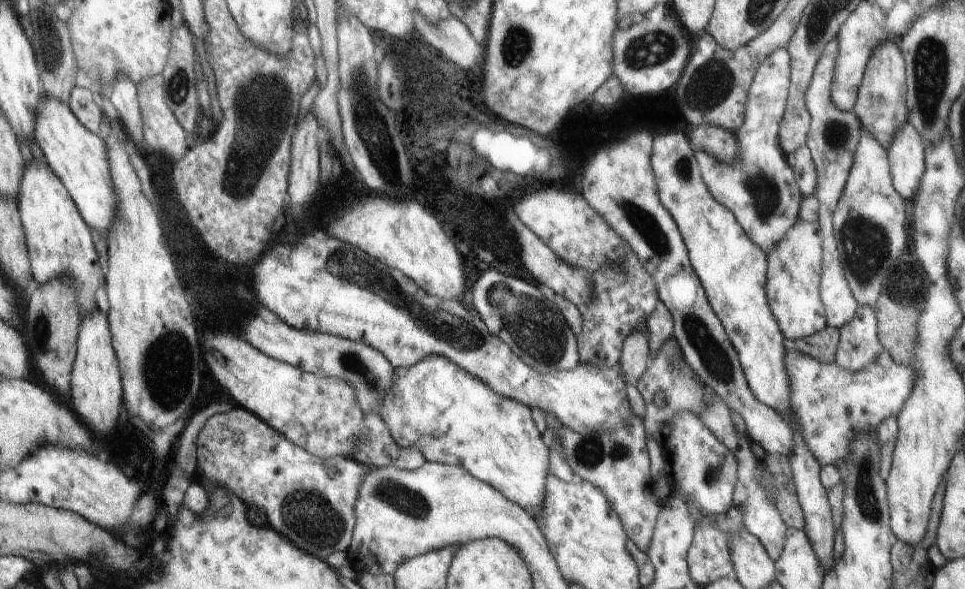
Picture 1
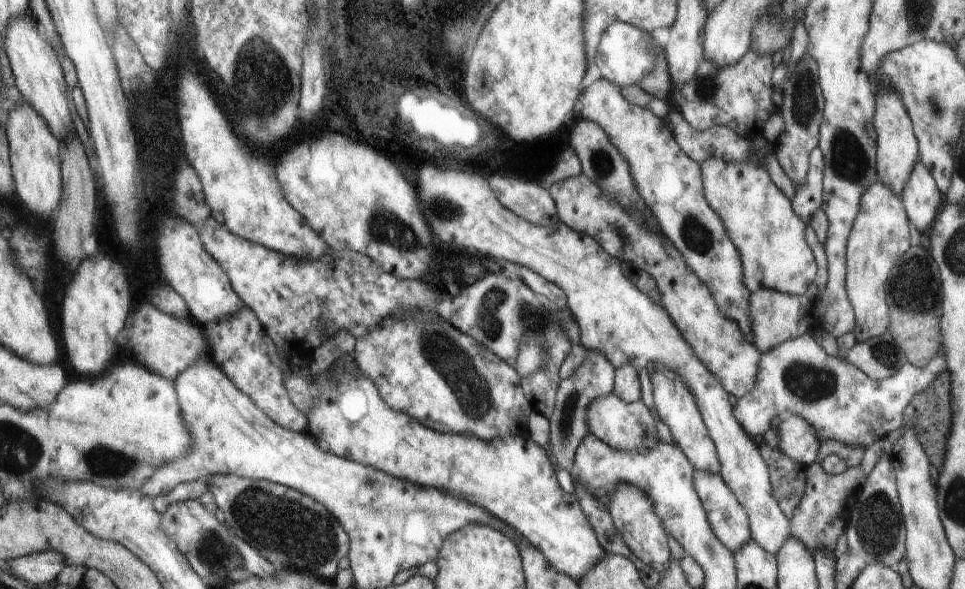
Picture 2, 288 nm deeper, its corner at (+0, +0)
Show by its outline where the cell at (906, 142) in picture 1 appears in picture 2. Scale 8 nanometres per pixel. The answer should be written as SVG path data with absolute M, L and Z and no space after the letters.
M915 162L911 176L907 178L907 184L903 186L901 200L911 220L911 226L915 230L915 236L921 230L927 232L933 226L935 214L941 212L943 194L937 188L933 174L921 162Z

